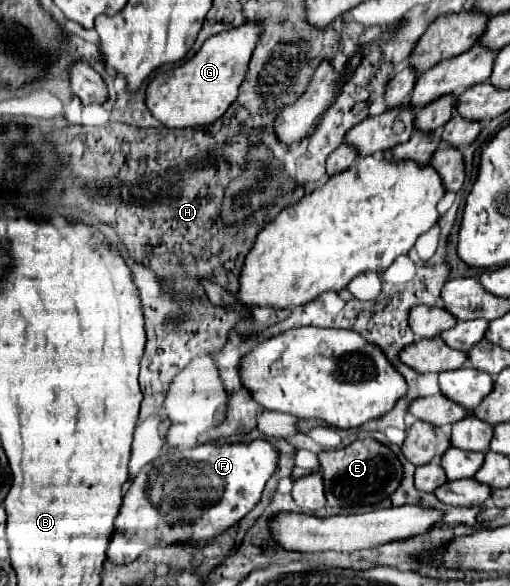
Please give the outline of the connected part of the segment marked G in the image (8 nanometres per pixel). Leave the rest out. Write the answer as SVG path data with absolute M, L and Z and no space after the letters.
M254 19L206 39L190 61L168 71L168 81L164 81L164 85L156 79L148 85L146 103L152 115L164 127L196 127L220 119L238 97L238 89L246 79L248 63L262 31L262 19Z

